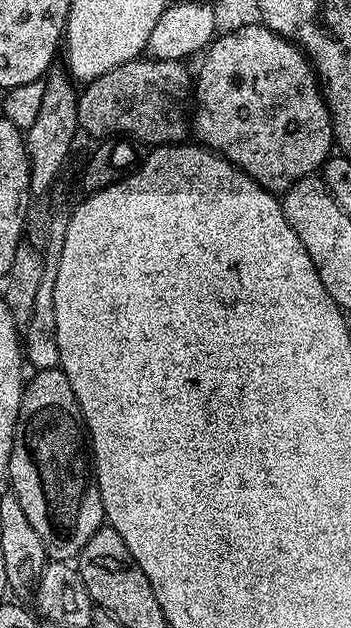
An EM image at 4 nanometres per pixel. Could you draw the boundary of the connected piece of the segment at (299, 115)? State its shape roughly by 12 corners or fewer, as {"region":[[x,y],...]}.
{"region":[[258,21],[220,34],[193,135],[266,191],[333,151],[311,60]]}

